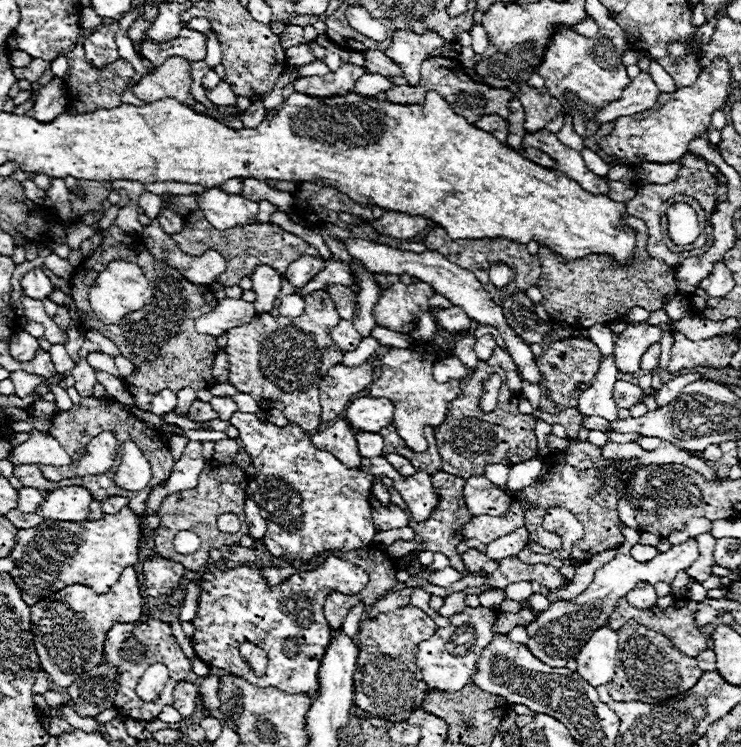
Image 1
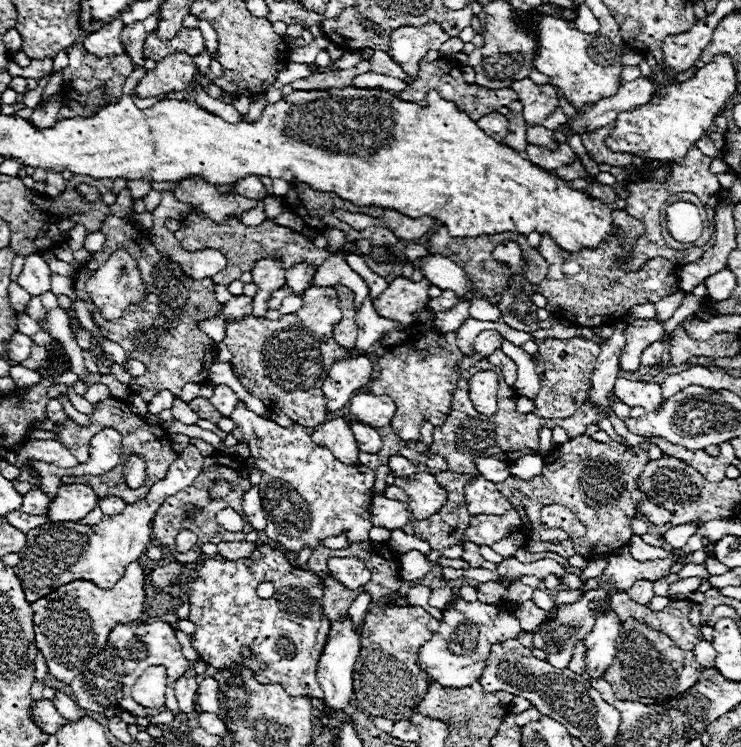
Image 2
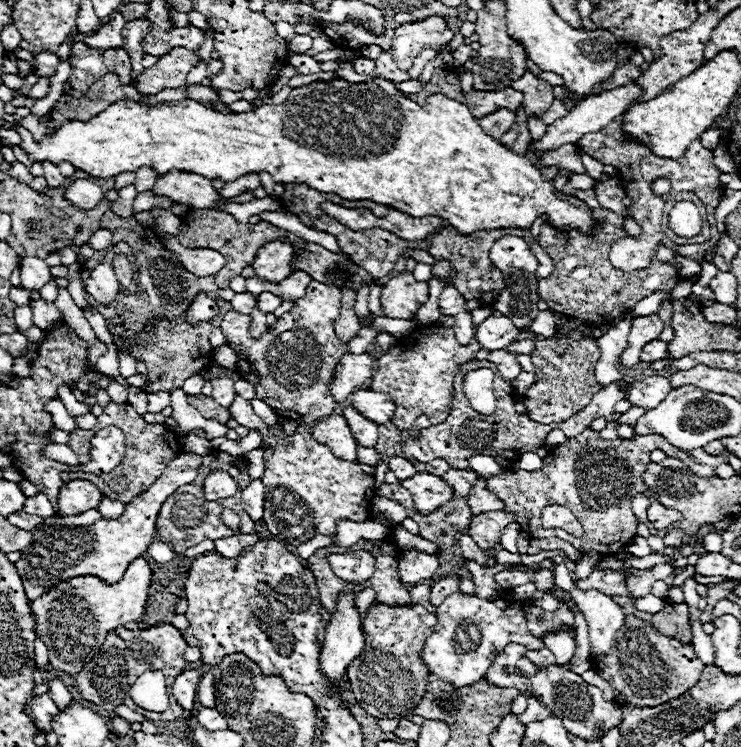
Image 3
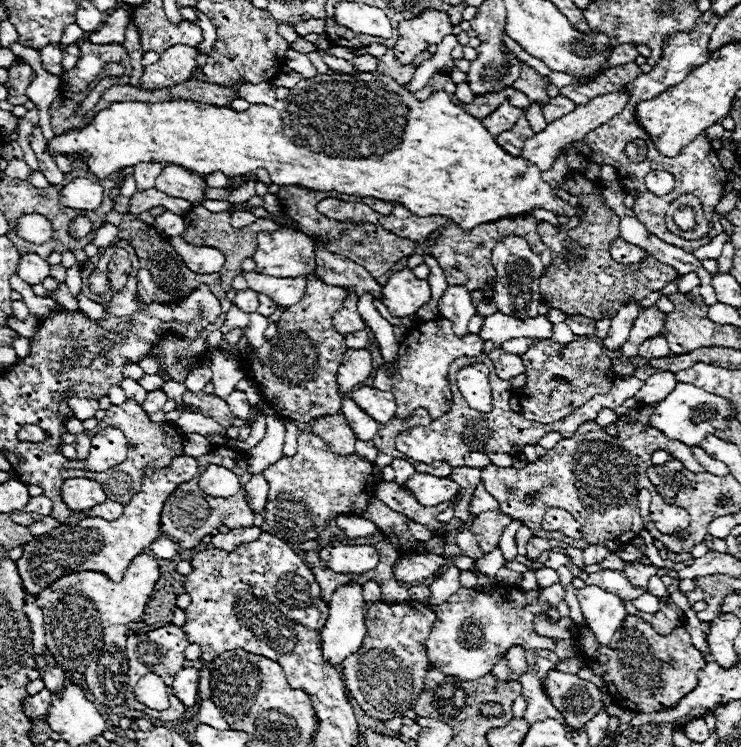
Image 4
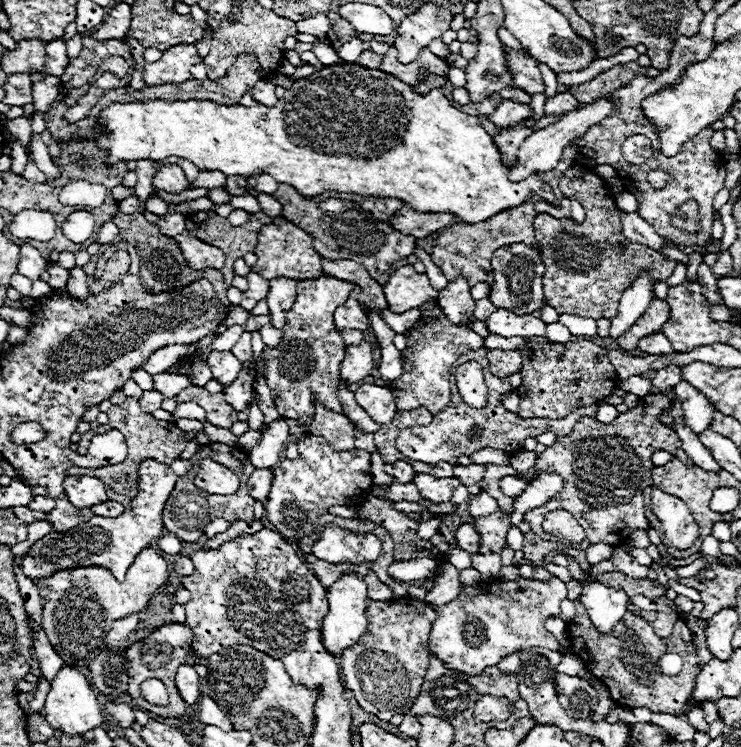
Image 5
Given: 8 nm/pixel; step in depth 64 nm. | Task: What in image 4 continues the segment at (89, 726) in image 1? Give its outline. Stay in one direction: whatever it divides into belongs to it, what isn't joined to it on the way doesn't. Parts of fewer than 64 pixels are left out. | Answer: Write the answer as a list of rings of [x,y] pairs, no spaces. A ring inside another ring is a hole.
[[[46,654],[46,656],[44,656],[44,660],[46,660],[46,670],[42,672],[44,686],[46,686],[52,694],[56,694],[56,692],[62,688],[64,672],[62,672],[62,668],[52,660],[52,656],[50,656],[50,654]]]

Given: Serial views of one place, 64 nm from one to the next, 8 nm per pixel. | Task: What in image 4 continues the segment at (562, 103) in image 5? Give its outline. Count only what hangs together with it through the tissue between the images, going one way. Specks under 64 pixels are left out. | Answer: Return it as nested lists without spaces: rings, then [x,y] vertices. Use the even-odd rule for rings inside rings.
[[[556,96],[556,98],[550,98],[550,102],[542,108],[542,114],[544,114],[544,120],[550,124],[550,120],[558,120],[558,116],[570,112],[572,108],[576,108],[576,104],[564,96]]]

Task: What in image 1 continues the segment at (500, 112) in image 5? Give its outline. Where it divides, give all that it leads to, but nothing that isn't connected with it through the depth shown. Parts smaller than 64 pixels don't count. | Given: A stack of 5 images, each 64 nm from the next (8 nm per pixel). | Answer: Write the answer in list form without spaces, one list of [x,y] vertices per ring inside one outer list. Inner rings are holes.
[[[492,114],[492,116],[484,116],[476,122],[476,128],[490,132],[492,136],[496,136],[500,142],[506,142],[506,134],[508,134],[508,124],[506,120],[502,120],[500,116]]]

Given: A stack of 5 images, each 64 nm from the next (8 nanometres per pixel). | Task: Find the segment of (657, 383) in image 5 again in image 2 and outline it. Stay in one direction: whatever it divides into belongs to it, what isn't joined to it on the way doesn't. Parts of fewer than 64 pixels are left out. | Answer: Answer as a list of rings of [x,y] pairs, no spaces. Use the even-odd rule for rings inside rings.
[[[618,378],[614,386],[614,394],[626,406],[642,406],[644,410],[654,410],[662,404],[662,390],[656,382],[630,382],[626,378]]]

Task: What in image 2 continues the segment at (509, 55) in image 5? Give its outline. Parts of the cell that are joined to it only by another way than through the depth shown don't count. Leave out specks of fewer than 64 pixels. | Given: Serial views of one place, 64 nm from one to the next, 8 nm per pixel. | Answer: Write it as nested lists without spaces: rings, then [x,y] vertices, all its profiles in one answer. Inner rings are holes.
[[[530,78],[514,82],[512,88],[518,92],[518,100],[524,106],[524,120],[528,126],[542,124],[560,104],[556,90],[550,84],[536,86]]]

